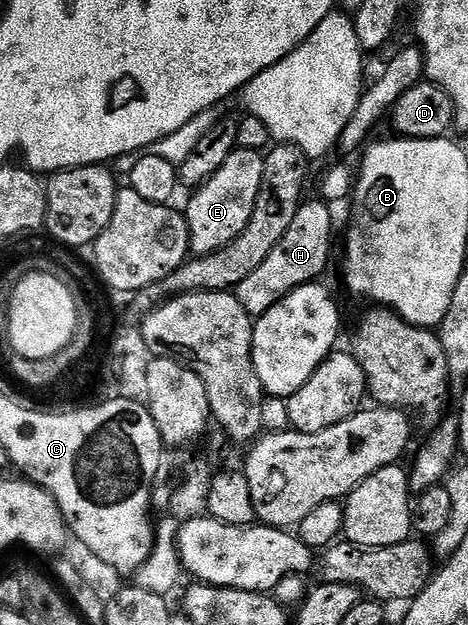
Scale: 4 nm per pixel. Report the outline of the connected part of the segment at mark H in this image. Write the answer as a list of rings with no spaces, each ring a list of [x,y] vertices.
[[[305,201],[299,206],[297,217],[293,217],[293,225],[289,225],[285,237],[277,241],[277,246],[271,250],[269,257],[265,257],[265,262],[235,287],[233,293],[237,301],[245,305],[245,313],[252,317],[263,315],[299,286],[323,279],[323,270],[331,259],[332,208],[326,202],[318,202]]]

